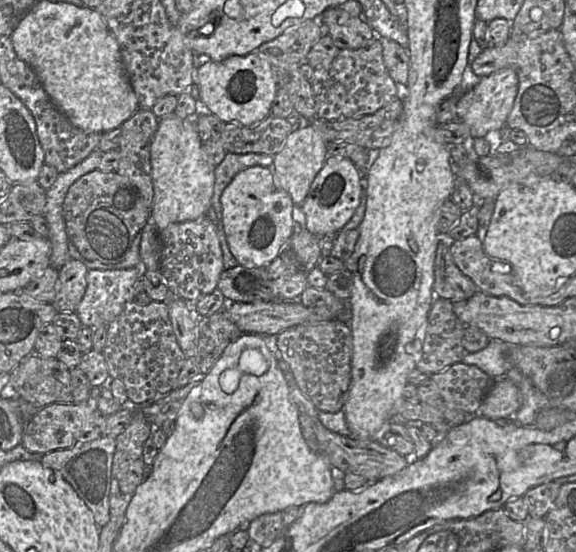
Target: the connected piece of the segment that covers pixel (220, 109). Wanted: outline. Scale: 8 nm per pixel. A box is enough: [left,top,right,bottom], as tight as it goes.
[193,53,278,126]

